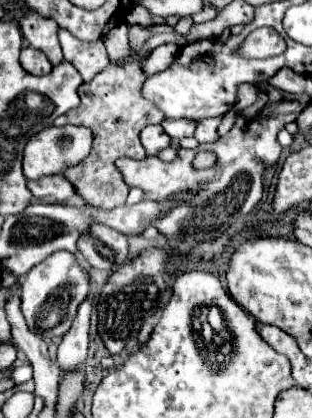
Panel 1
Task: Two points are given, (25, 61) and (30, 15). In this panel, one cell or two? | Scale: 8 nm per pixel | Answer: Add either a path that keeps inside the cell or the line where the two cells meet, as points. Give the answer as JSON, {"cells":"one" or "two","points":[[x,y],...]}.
{"cells":"two","points":[[25,45],[42,51],[53,68]]}

